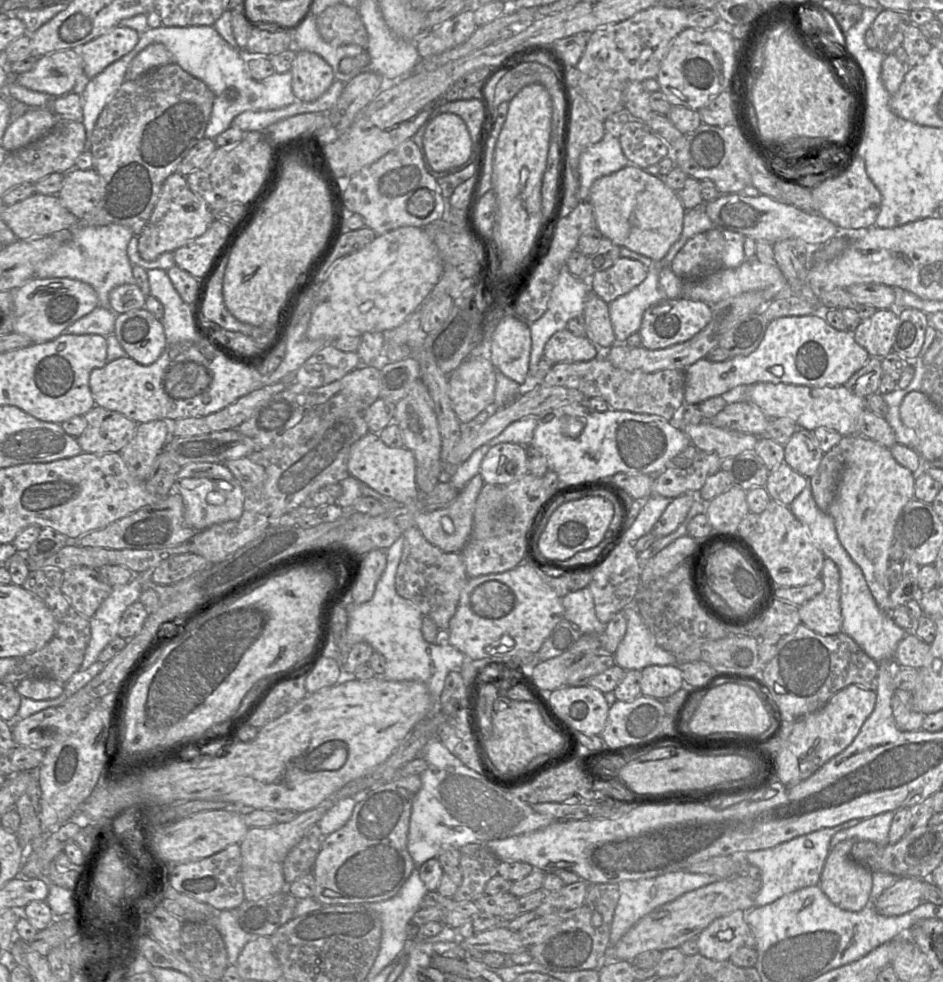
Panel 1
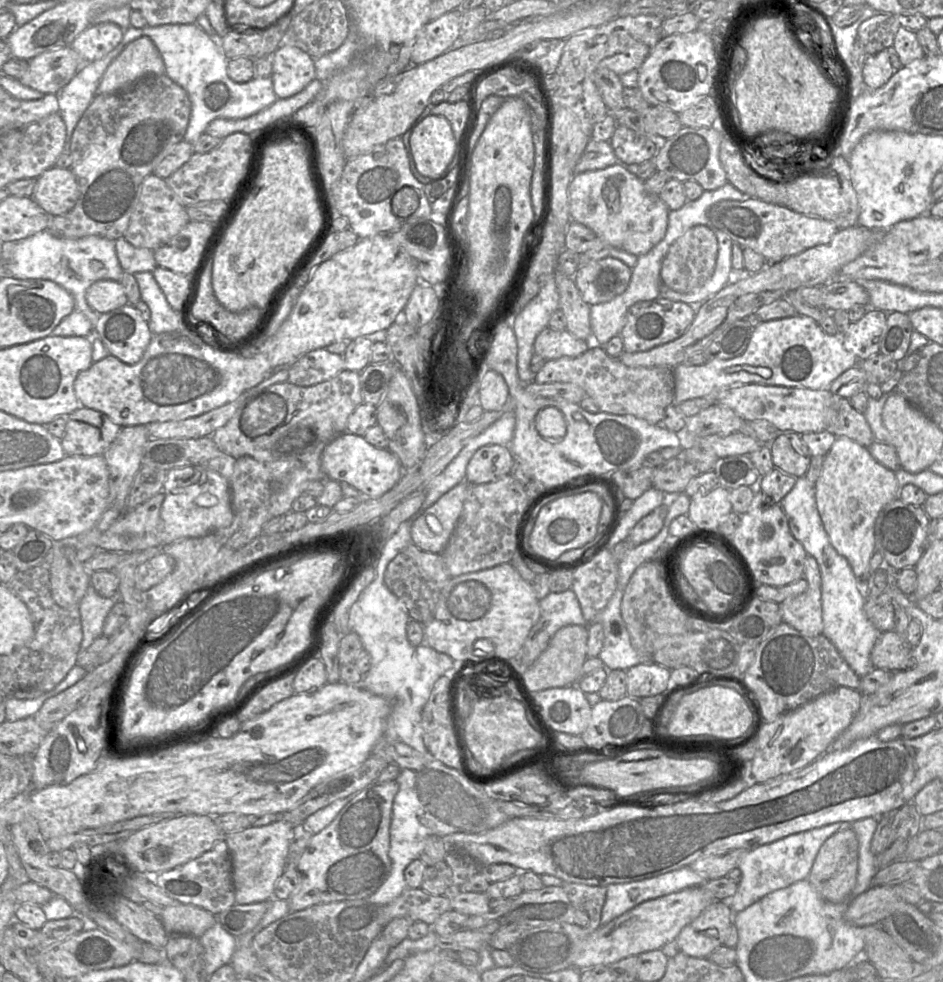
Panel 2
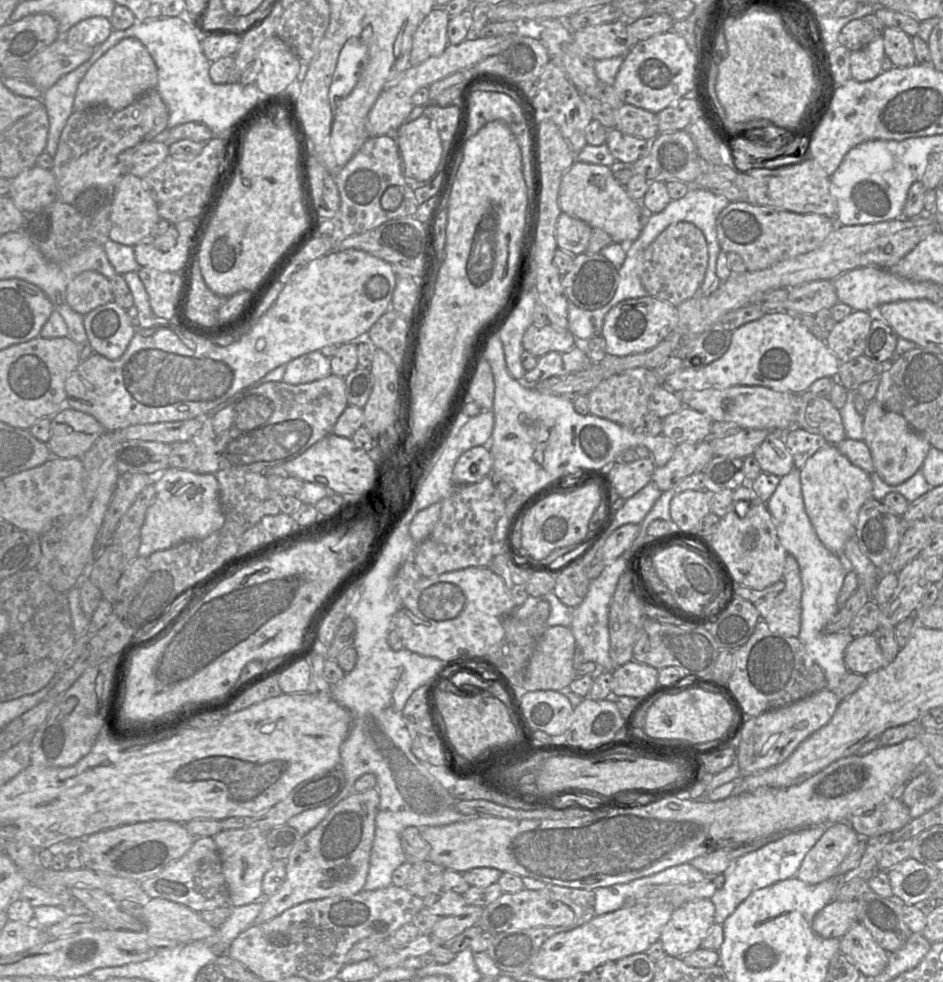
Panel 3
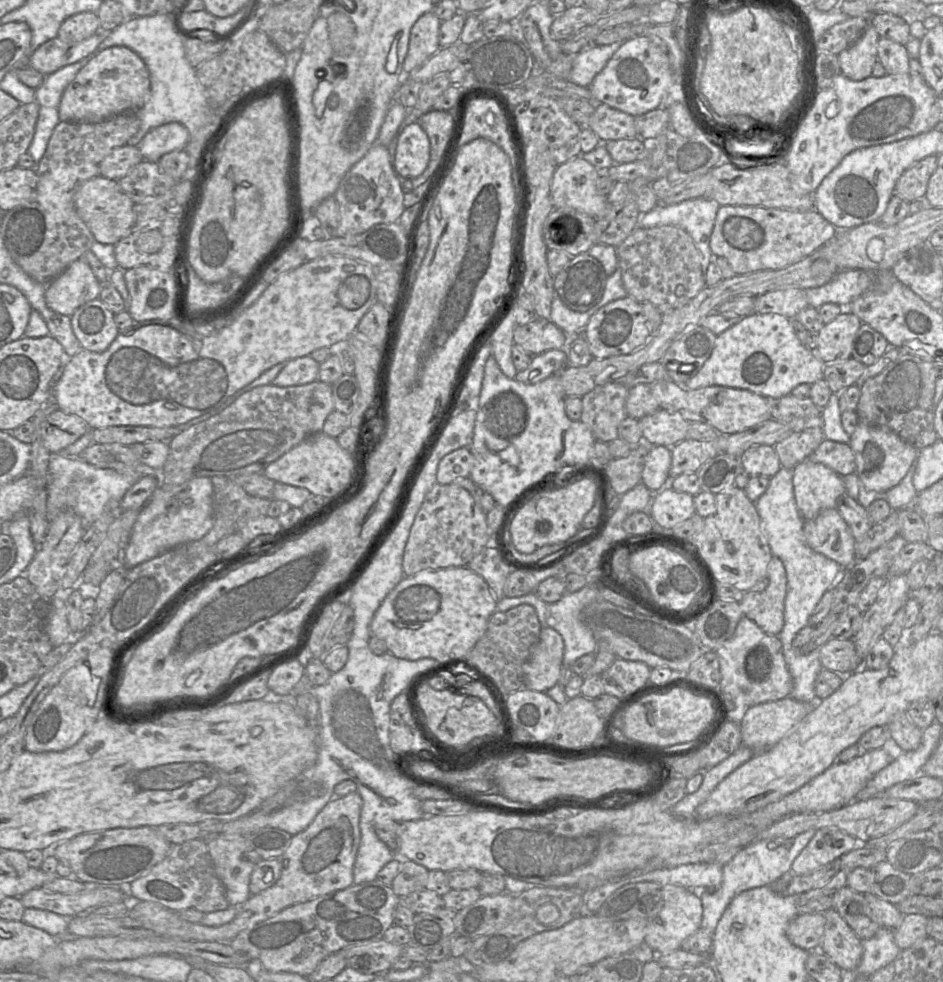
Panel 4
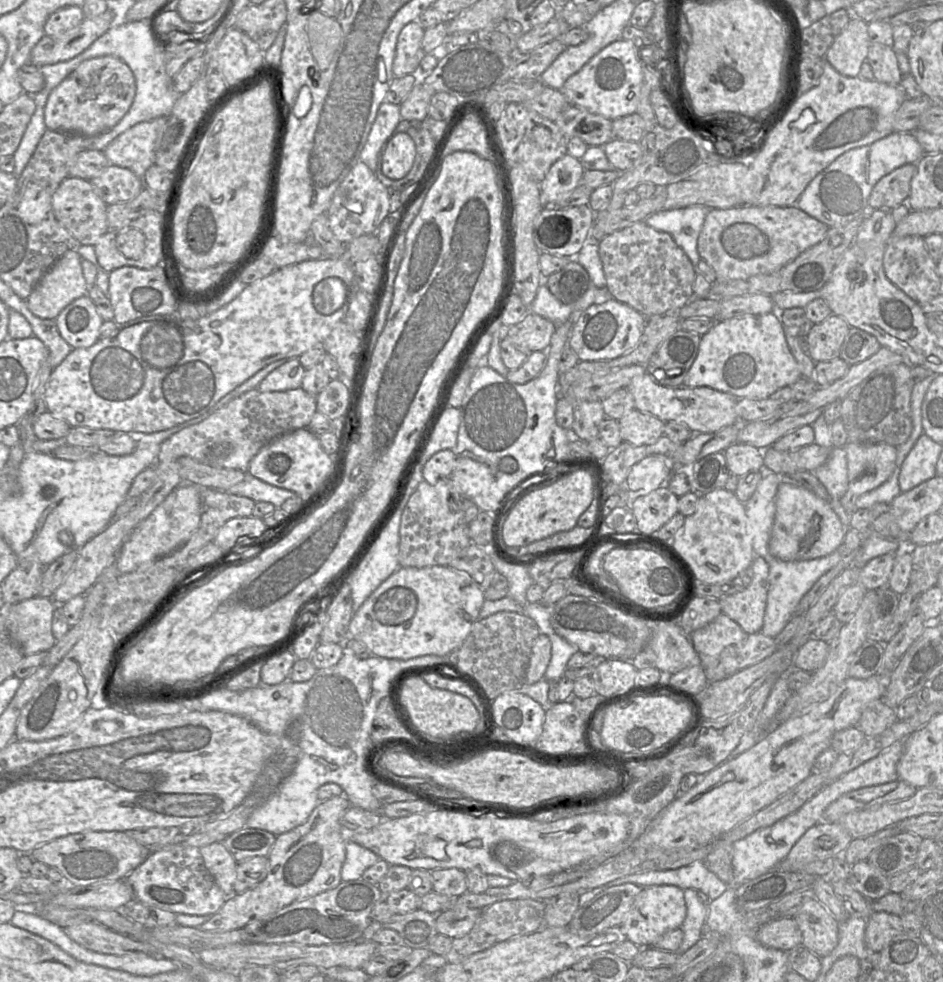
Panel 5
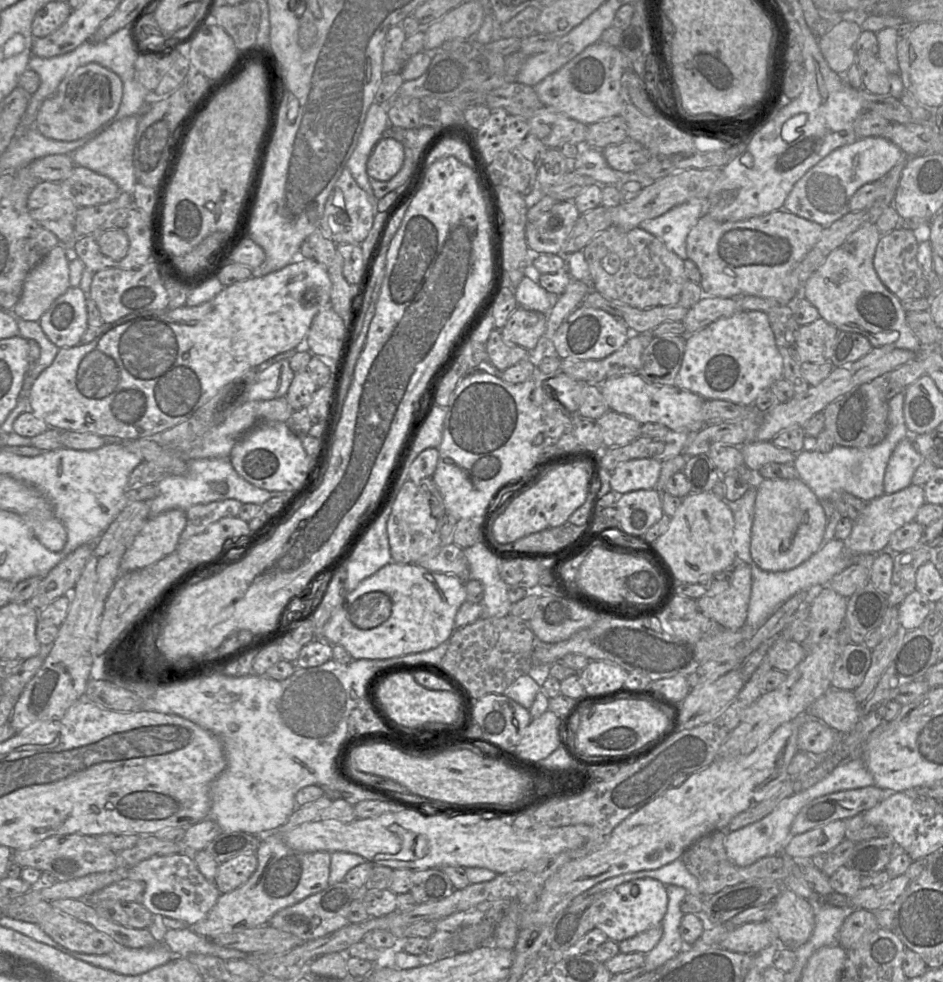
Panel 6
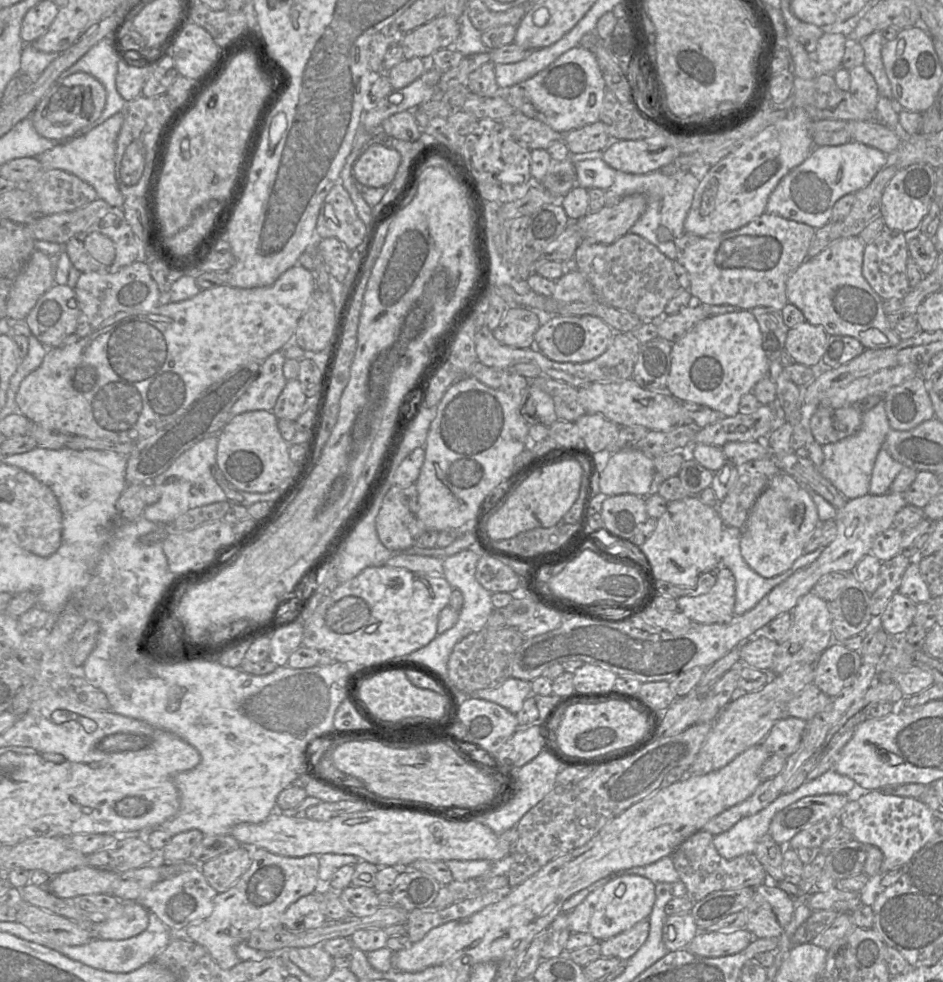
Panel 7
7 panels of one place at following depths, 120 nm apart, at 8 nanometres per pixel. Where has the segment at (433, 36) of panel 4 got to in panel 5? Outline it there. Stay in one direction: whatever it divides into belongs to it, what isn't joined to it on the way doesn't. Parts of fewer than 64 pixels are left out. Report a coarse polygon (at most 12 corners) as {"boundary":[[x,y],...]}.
{"boundary":[[417,20],[399,33],[394,77],[419,72],[425,29]]}

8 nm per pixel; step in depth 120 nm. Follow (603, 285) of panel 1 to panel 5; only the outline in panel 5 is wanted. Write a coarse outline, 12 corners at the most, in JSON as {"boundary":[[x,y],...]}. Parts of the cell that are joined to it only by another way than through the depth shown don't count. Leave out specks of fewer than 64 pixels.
{"boundary":[[571,259],[542,283],[563,304],[585,296],[592,281]]}

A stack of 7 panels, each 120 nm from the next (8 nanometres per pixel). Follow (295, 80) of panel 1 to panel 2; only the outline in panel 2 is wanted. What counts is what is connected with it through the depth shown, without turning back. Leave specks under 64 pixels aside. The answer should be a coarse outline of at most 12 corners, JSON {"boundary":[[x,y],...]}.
{"boundary":[[295,44],[273,53],[278,98],[296,95],[315,78],[315,59]]}

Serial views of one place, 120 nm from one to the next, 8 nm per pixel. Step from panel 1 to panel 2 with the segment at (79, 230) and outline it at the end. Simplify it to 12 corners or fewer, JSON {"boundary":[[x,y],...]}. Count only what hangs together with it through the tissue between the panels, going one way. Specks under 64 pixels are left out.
{"boundary":[[48,230],[3,242],[7,276],[50,280],[86,301],[99,280],[120,281],[115,240]]}

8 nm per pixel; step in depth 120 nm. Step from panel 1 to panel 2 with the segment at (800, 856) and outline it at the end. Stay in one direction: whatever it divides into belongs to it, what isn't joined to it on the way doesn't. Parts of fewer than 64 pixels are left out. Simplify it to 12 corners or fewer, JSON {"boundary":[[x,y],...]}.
{"boundary":[[852,823],[792,834],[746,851],[735,914],[807,879],[823,843]]}

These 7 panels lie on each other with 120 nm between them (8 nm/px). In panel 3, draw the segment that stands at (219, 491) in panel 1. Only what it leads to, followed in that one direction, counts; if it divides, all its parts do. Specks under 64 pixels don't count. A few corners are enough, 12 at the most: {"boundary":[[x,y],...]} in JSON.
{"boundary":[[168,468],[138,556],[204,539],[225,517],[215,474]]}

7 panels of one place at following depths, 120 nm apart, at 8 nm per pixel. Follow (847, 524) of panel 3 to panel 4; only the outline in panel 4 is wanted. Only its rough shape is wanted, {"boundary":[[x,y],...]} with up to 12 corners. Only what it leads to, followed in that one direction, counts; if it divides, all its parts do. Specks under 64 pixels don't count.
{"boundary":[[807,458],[792,475],[805,521],[836,508],[842,475]]}

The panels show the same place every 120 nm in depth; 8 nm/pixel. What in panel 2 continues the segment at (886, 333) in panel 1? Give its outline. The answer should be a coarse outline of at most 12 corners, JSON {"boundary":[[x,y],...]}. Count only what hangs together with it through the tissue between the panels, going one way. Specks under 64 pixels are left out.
{"boundary":[[869,308],[840,333],[858,359],[879,353],[886,313]]}

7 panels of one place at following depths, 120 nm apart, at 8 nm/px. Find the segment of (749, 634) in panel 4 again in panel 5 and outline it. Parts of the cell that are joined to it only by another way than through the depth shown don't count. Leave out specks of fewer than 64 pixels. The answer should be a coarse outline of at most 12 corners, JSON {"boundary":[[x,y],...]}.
{"boundary":[[723,613],[689,635],[709,682],[724,648],[745,640]]}

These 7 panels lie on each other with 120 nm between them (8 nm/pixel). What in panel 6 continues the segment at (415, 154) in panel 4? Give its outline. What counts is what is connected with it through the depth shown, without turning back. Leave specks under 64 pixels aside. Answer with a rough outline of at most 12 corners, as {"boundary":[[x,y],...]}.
{"boundary":[[382,138],[367,161],[369,181],[400,173],[402,143]]}

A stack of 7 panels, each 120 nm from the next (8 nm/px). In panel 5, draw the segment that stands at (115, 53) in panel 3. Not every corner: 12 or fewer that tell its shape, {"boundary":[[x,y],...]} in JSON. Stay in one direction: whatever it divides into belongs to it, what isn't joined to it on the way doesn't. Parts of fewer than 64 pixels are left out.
{"boundary":[[115,56],[82,62],[49,95],[49,130],[94,137],[136,93]]}

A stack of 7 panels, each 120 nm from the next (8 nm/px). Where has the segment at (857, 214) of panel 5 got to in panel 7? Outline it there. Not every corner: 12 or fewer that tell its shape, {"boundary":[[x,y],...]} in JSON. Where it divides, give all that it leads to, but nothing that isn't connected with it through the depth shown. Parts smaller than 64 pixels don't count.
{"boundary":[[815,146],[780,180],[766,212],[819,229],[866,187],[884,152]]}

